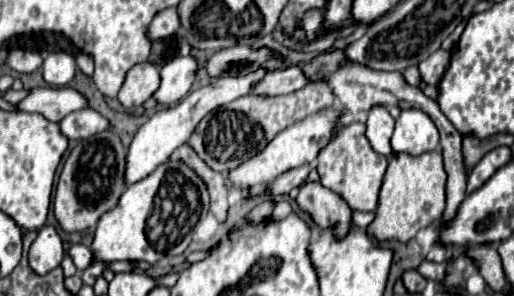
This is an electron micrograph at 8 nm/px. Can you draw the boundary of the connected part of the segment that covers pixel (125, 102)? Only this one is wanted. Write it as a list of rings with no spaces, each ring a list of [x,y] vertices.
[[[150,62],[136,64],[130,68],[130,72],[124,78],[124,84],[118,92],[118,100],[124,108],[140,106],[144,100],[148,100],[160,84],[160,74],[158,68]]]

